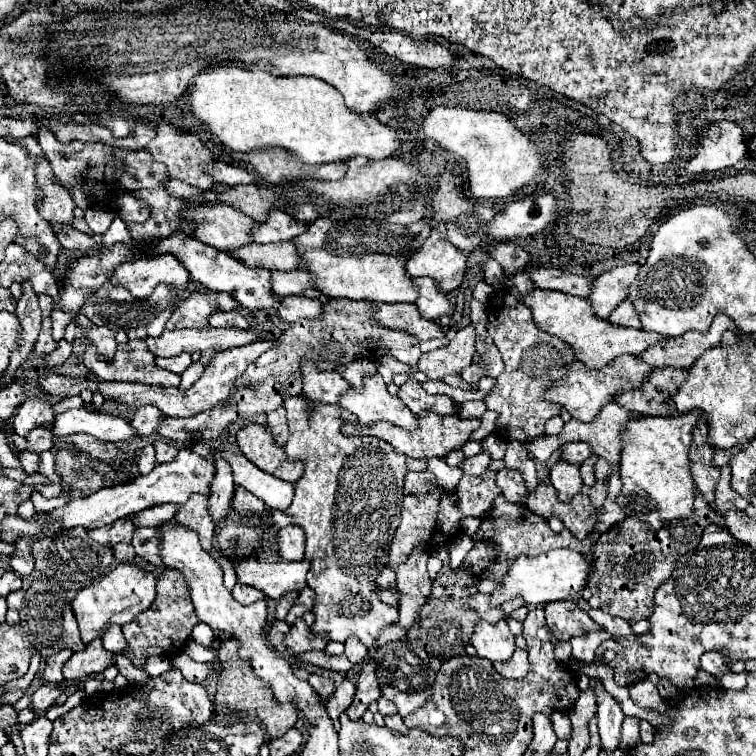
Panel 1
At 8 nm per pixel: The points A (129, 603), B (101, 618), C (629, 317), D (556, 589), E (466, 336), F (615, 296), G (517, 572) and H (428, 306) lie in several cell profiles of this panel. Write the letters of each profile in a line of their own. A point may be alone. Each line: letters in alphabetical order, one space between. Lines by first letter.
A B
C
D G
E
F
H

